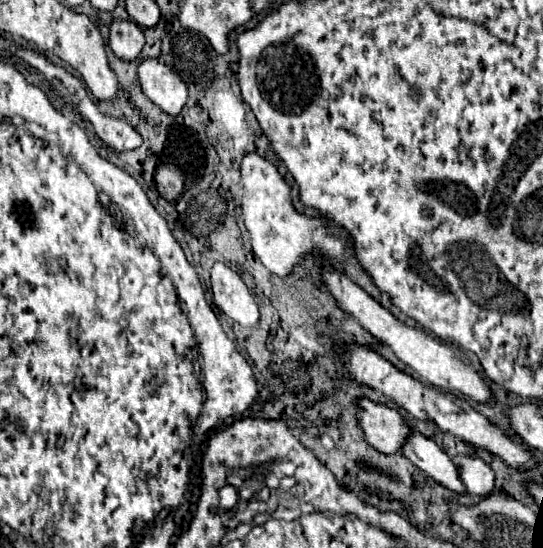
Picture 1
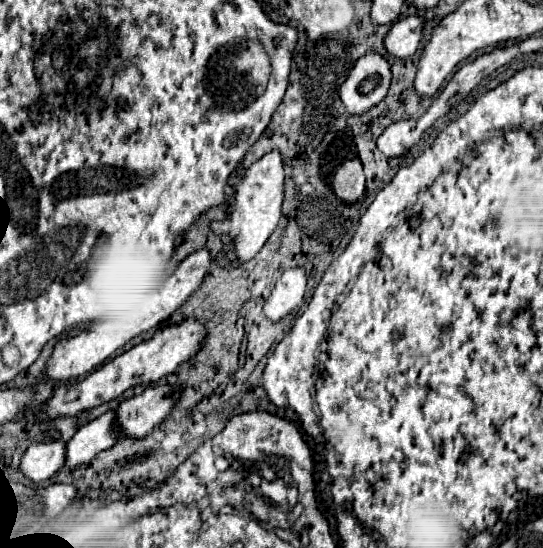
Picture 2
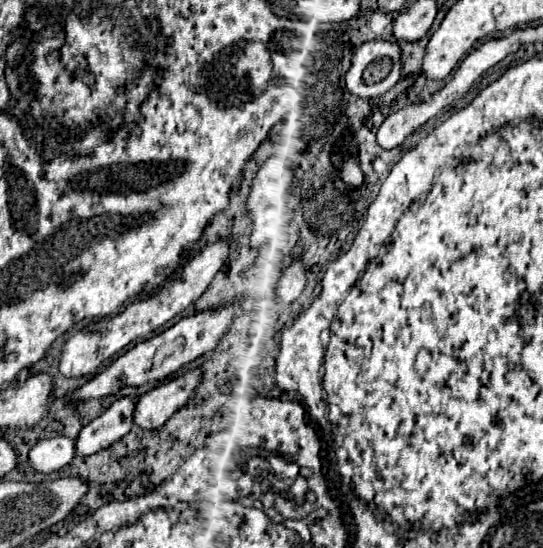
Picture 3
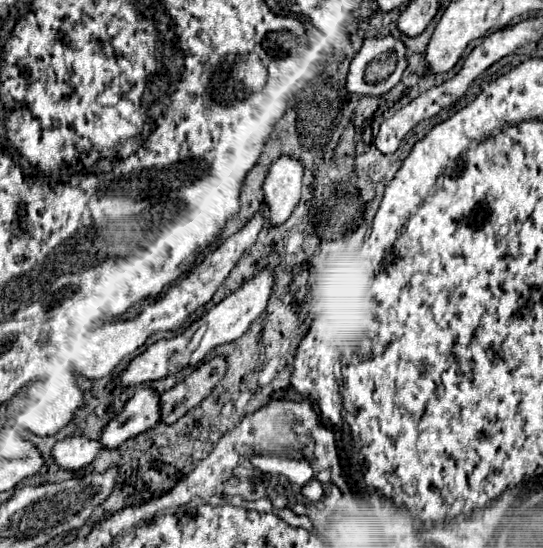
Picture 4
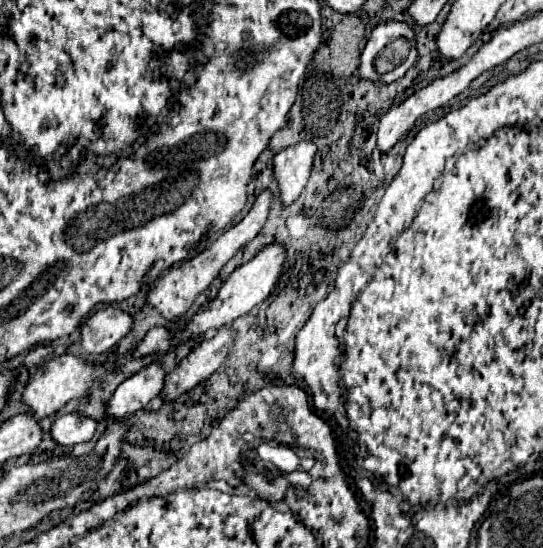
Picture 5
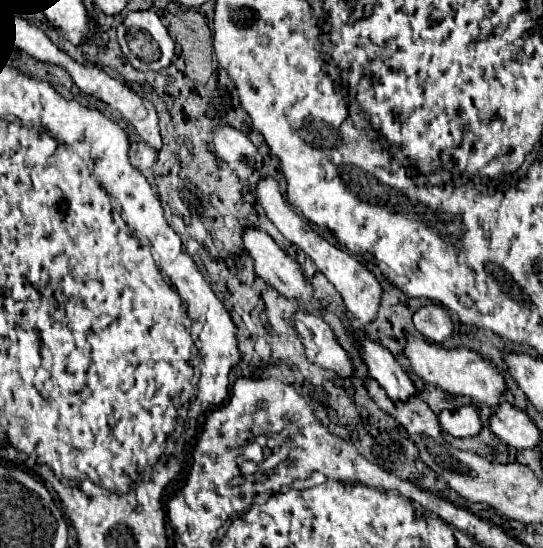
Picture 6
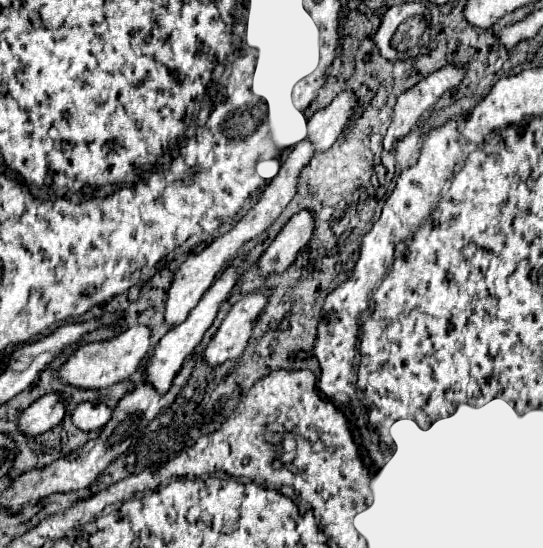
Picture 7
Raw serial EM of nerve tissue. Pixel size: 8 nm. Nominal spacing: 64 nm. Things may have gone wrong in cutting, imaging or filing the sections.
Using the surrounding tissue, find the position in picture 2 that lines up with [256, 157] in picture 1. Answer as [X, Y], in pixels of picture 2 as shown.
[262, 160]

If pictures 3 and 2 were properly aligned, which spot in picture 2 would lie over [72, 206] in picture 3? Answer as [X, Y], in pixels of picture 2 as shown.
[73, 201]

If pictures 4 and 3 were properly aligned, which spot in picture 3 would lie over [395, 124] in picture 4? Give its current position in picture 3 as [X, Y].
[396, 117]

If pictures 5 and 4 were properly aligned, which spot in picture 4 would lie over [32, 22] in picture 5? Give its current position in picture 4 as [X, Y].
[23, 45]

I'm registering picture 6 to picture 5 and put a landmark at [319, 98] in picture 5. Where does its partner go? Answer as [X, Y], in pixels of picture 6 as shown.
[223, 98]

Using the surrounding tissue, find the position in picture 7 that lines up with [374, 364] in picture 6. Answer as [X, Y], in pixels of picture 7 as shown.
[168, 364]

